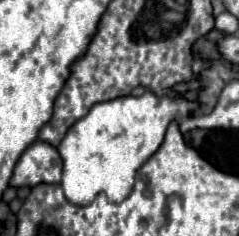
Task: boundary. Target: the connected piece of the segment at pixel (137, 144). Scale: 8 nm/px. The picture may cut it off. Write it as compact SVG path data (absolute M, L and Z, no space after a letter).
M145 92L143 96L121 96L109 102L99 102L95 104L89 114L85 114L81 120L77 120L61 144L57 146L61 158L63 158L63 178L61 178L61 188L65 192L65 198L71 204L77 206L87 206L95 200L97 194L105 194L109 202L121 202L131 194L135 174L139 166L161 146L163 136L167 126L177 120L177 118L187 118L193 112L201 108L199 100L189 100L185 96L157 96L153 92Z

